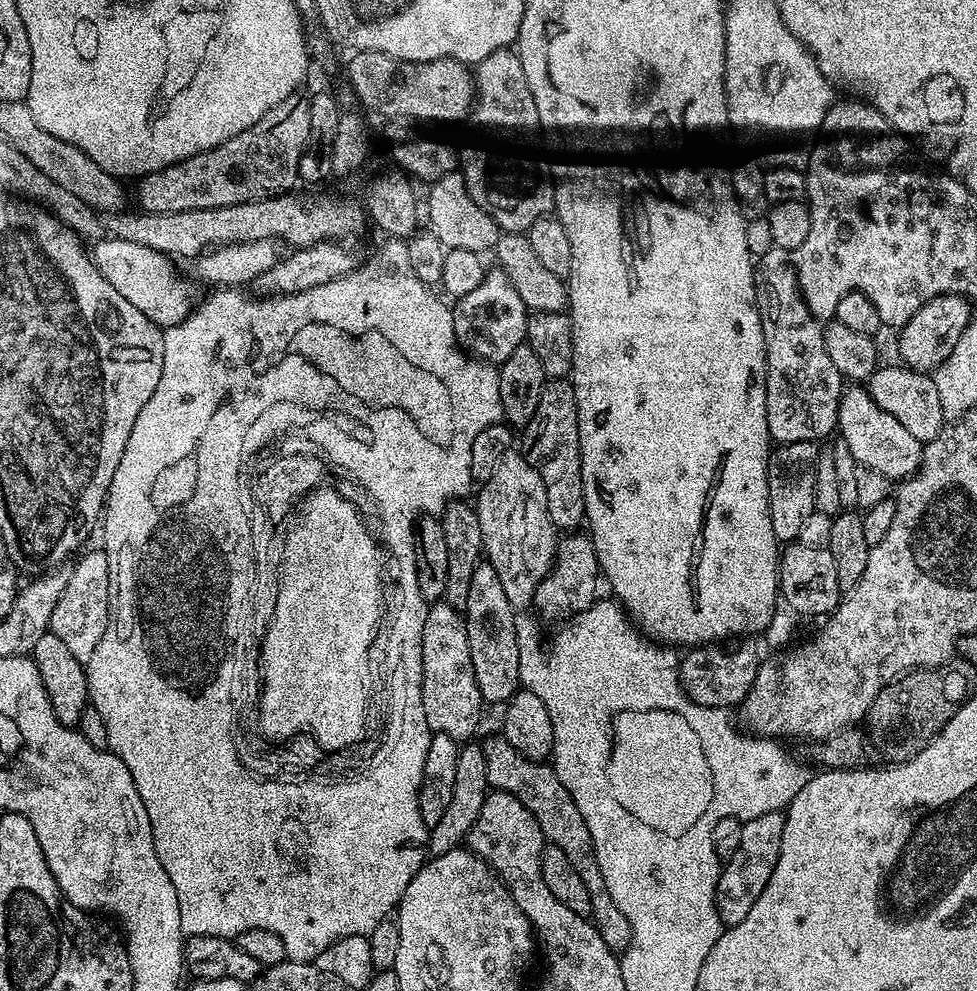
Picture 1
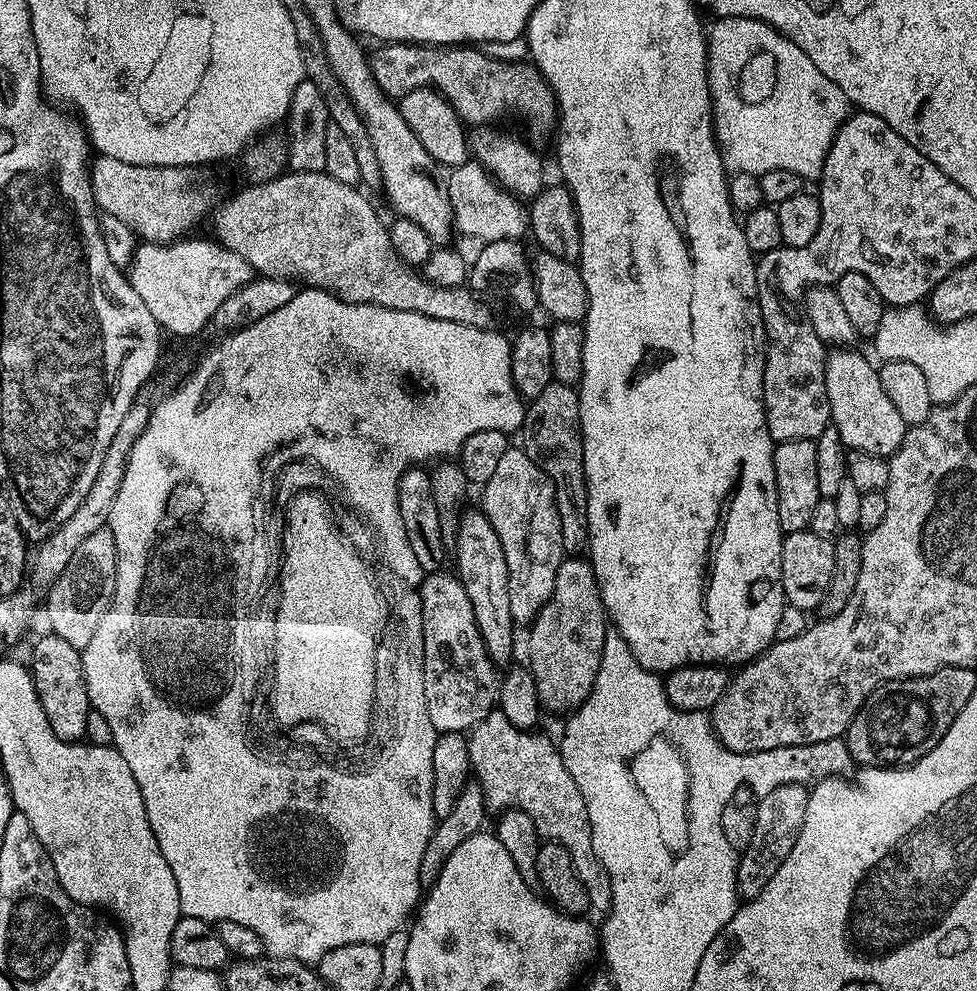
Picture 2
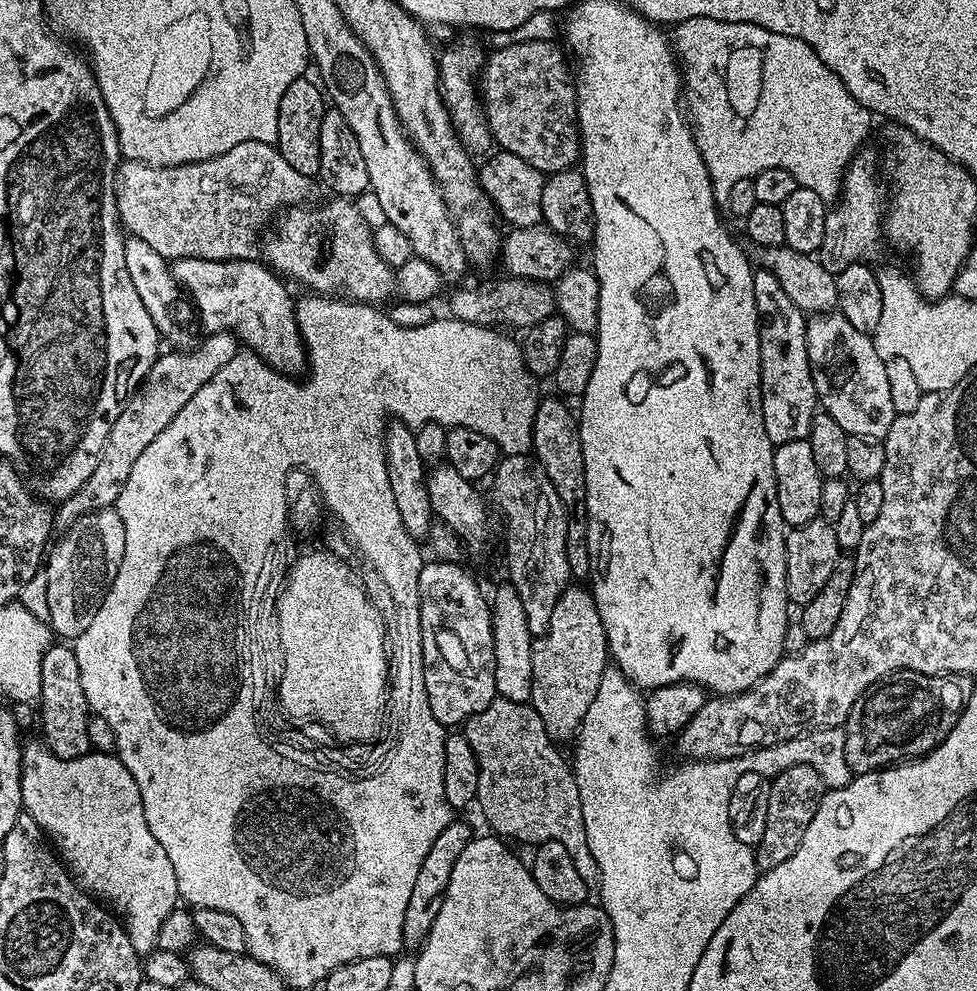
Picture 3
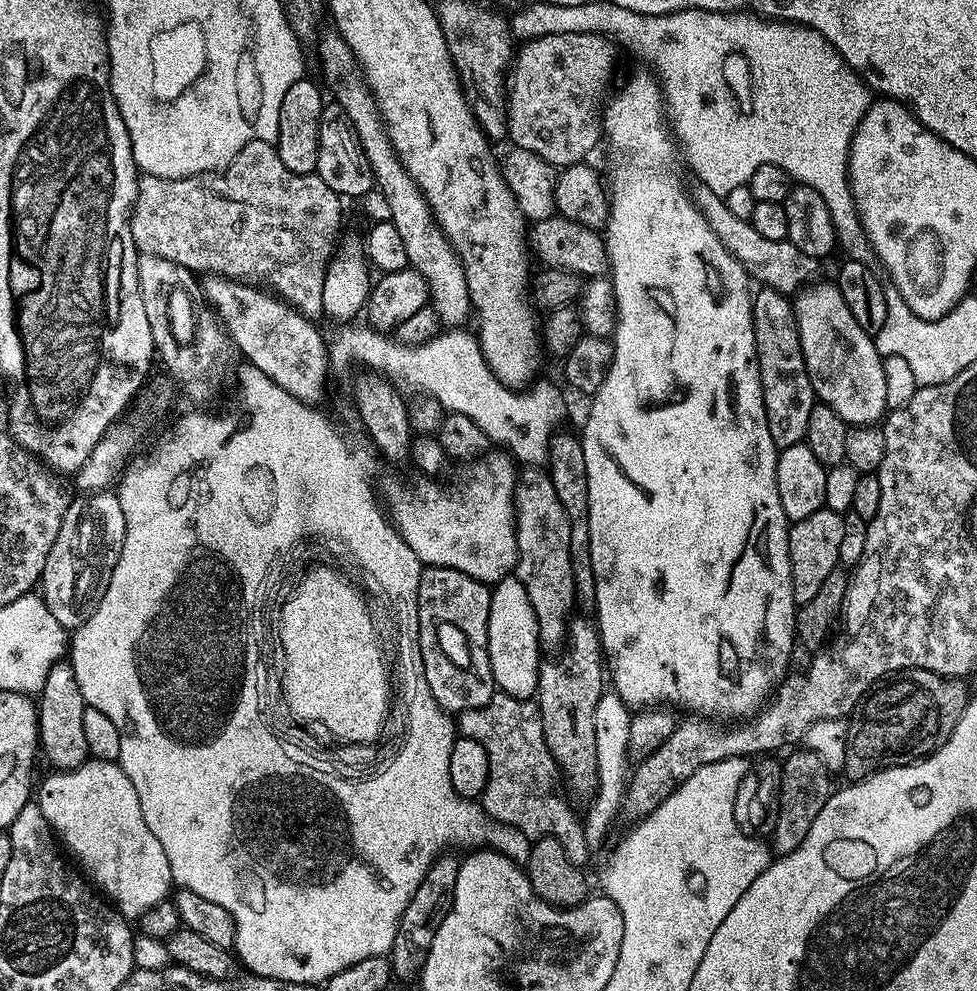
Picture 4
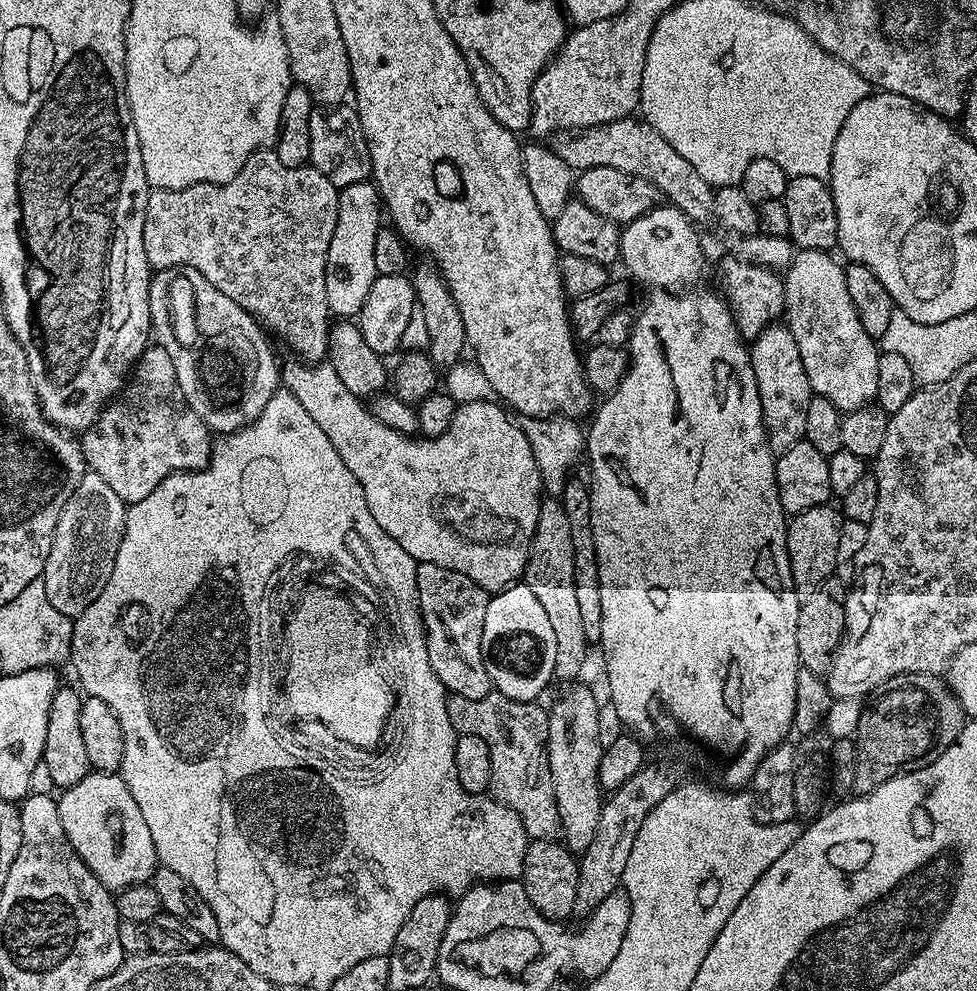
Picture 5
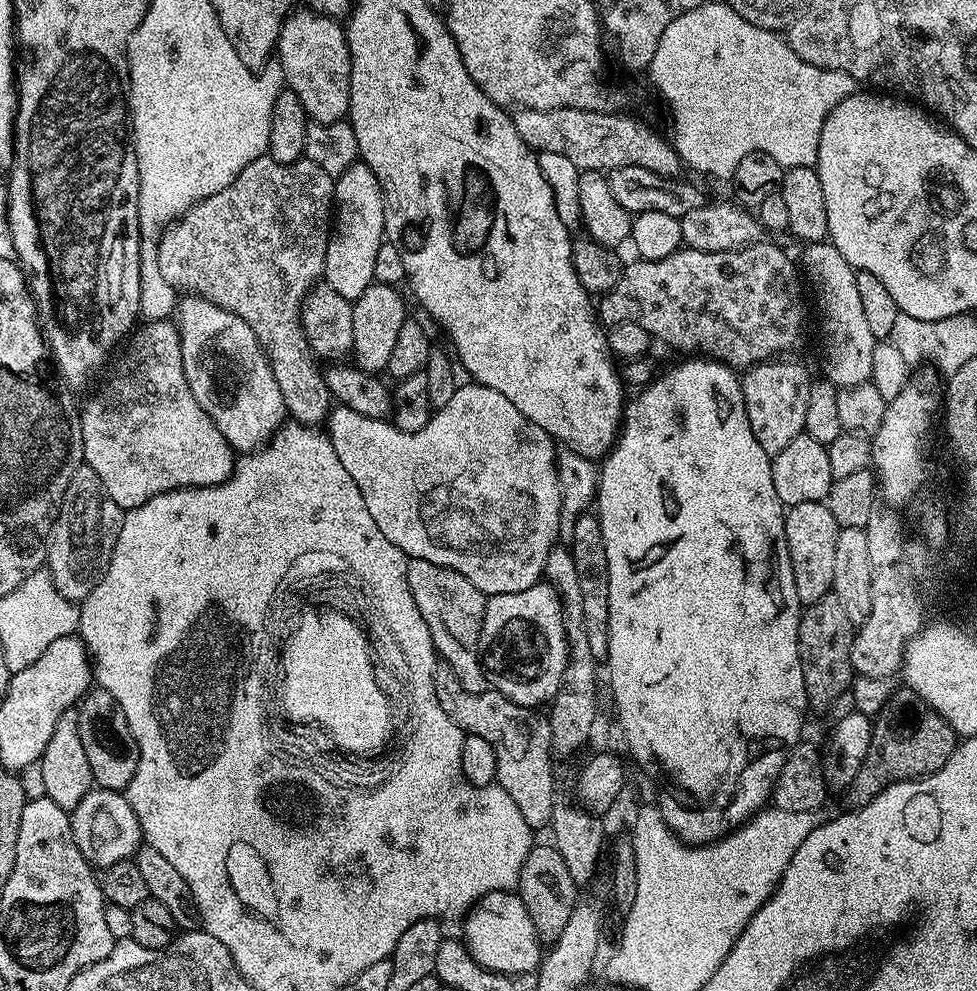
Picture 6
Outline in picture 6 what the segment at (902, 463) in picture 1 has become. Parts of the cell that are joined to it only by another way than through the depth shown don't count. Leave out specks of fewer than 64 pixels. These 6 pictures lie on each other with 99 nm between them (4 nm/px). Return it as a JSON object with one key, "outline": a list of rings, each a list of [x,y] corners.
{"outline":[[[831,242],[808,244],[805,249],[802,272],[810,288],[812,283],[816,291],[816,308],[820,311],[821,320],[820,336],[824,339],[823,375],[837,389],[869,383],[877,341],[874,334],[870,334],[870,326],[862,314],[857,271],[850,266],[850,262],[846,262],[846,258],[842,258],[841,252]]]}

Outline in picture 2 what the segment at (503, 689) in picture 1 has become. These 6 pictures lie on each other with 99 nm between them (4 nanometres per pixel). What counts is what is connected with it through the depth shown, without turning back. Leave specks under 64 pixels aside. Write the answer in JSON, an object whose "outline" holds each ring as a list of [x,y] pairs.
{"outline":[[[468,510],[460,517],[454,555],[454,572],[459,576],[466,595],[470,597],[470,606],[474,606],[474,622],[478,622],[478,634],[482,634],[486,654],[497,666],[511,665],[517,629],[510,614],[510,570],[506,570],[506,554],[502,554],[502,542],[498,542],[498,534],[494,534],[494,526],[490,526],[483,511]]]}

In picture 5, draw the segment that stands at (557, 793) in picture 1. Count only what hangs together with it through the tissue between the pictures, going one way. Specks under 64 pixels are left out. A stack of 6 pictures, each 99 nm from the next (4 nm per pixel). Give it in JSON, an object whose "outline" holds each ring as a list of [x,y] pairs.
{"outline":[[[493,690],[486,698],[449,695],[448,713],[459,735],[482,738],[482,742],[490,746],[491,795],[518,814],[520,824],[531,839],[557,839],[562,829],[548,765],[548,708],[540,702],[511,700]]]}

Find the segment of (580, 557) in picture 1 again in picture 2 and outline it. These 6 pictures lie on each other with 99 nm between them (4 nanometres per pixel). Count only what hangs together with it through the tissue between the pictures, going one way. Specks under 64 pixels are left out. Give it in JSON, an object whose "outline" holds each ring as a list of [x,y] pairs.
{"outline":[[[566,558],[558,566],[558,578],[554,578],[554,594],[542,606],[542,610],[532,621],[528,636],[527,667],[534,678],[534,686],[538,686],[538,698],[541,709],[552,712],[571,713],[580,707],[580,703],[592,693],[596,675],[600,669],[600,659],[604,649],[606,635],[606,609],[600,601],[598,582],[594,578],[591,563],[584,558]]]}

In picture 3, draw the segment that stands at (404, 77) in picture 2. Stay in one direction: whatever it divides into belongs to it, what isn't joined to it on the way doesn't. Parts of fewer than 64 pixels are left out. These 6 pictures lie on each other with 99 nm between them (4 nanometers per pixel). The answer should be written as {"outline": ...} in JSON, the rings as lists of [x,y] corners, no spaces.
{"outline":[[[535,40],[496,48],[487,53],[478,77],[478,91],[493,141],[545,174],[567,172],[581,157],[574,76],[568,73],[565,49],[557,44]]]}

